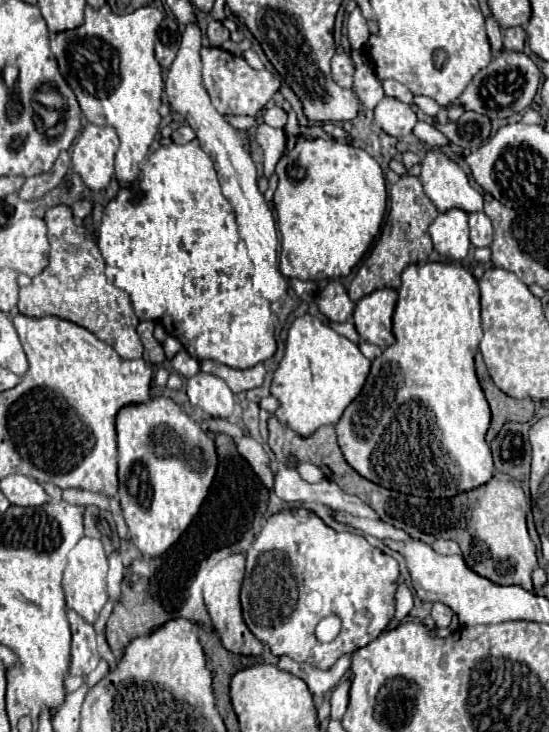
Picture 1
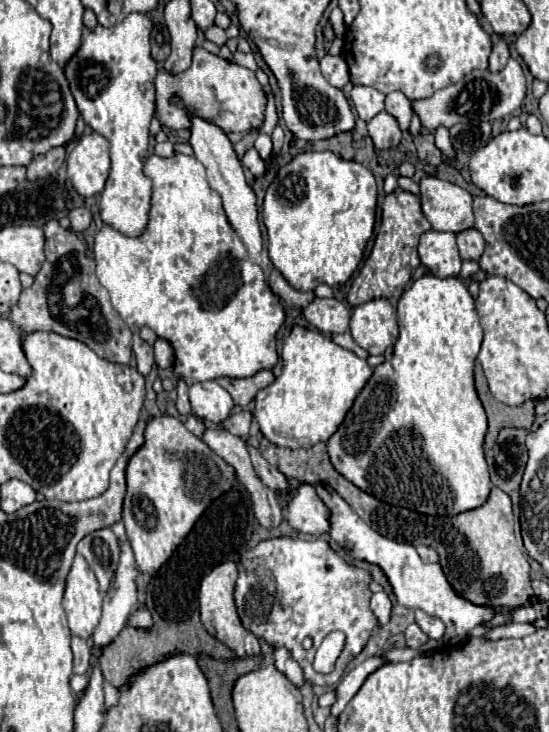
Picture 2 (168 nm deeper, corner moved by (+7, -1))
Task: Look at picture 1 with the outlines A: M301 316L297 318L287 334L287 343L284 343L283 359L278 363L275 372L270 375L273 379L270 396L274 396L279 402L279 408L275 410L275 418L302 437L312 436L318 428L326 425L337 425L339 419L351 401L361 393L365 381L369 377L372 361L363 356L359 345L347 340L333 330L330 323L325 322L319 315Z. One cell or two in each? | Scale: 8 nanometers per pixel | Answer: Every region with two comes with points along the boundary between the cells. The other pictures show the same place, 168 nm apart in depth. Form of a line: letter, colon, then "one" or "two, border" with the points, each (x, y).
A: one

